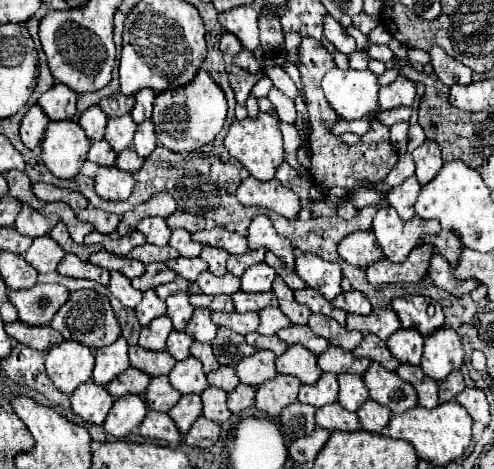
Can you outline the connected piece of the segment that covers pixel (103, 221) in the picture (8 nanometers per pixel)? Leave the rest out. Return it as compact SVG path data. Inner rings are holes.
M91 205L87 209L83 209L83 213L79 213L77 219L79 221L85 221L85 223L91 223L99 233L105 233L105 235L115 233L117 223L119 223L119 217L117 215L103 213L103 211L99 211L99 209L91 207Z

